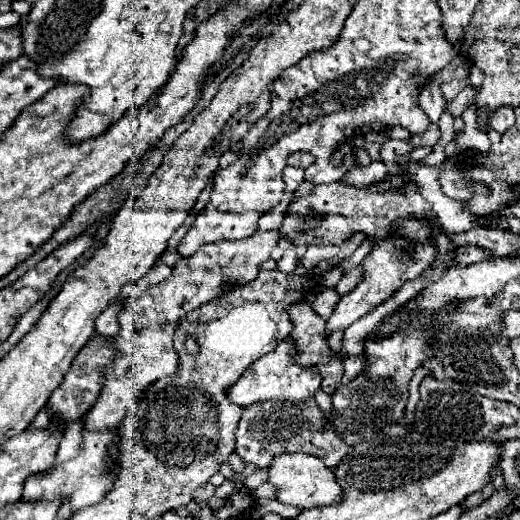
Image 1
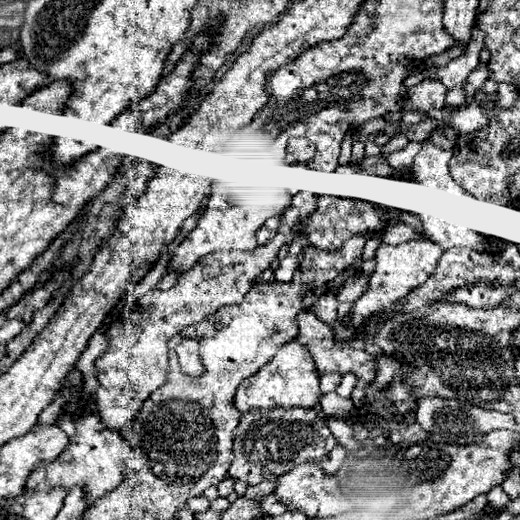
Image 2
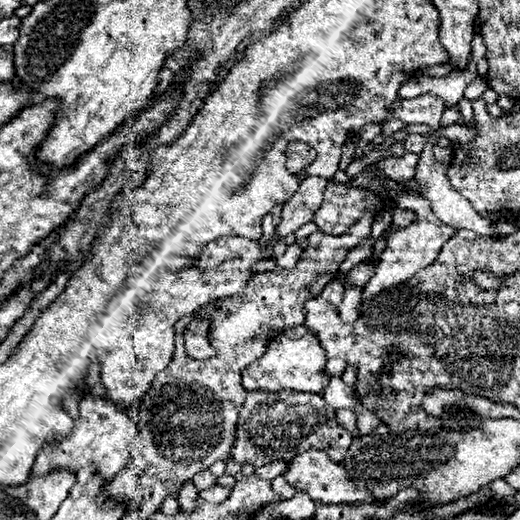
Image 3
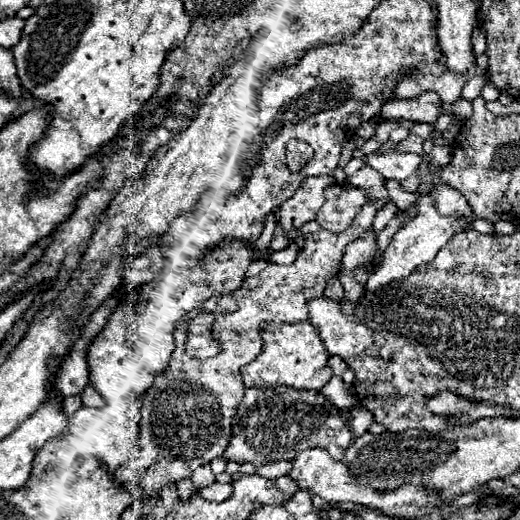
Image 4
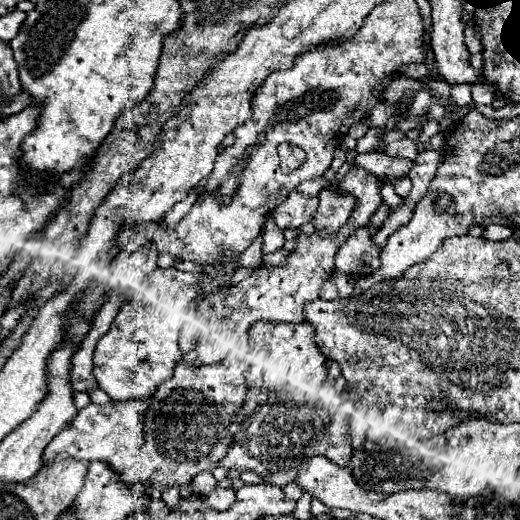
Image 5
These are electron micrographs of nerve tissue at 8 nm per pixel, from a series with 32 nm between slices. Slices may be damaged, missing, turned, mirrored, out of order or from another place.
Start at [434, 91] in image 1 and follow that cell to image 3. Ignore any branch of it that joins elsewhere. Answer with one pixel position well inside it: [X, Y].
[428, 108]

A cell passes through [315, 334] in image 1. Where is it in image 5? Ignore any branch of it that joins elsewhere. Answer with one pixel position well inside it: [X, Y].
[460, 328]

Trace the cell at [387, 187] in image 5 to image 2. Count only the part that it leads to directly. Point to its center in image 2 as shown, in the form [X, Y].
[398, 269]

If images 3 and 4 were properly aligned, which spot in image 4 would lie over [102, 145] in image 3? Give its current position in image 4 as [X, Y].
[103, 146]

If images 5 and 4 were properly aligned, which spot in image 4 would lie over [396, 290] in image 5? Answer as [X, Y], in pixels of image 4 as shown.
[403, 287]

